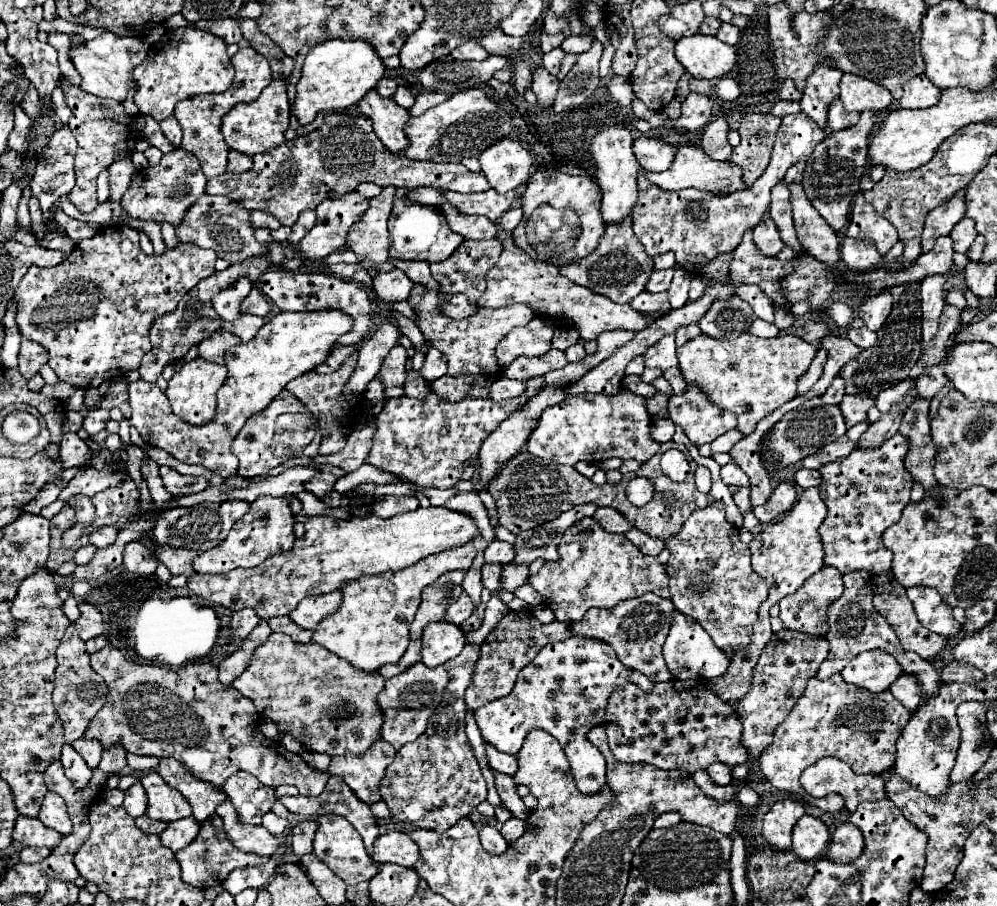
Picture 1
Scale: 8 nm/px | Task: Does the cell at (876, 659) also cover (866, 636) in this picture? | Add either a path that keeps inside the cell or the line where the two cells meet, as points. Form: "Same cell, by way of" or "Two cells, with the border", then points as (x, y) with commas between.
Two cells, with the border (840, 673), (861, 652), (876, 649), (884, 650), (891, 656), (894, 656), (895, 660), (901, 665), (903, 672)

